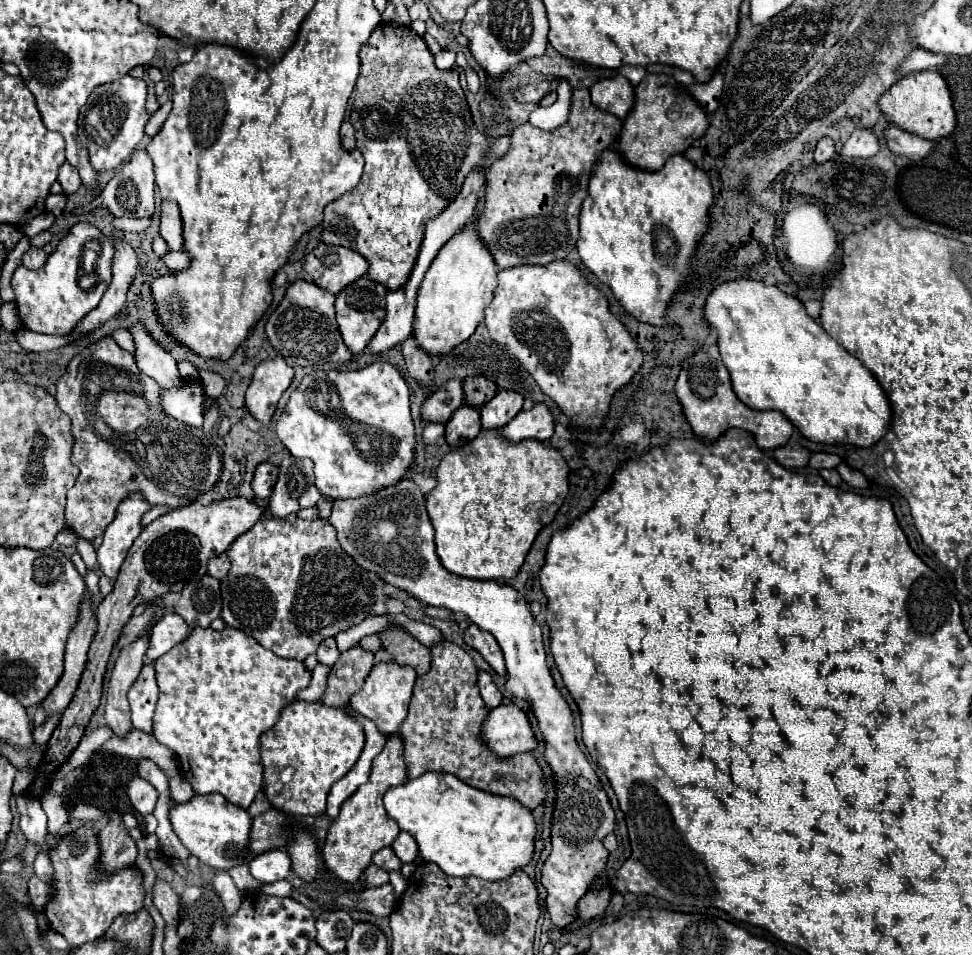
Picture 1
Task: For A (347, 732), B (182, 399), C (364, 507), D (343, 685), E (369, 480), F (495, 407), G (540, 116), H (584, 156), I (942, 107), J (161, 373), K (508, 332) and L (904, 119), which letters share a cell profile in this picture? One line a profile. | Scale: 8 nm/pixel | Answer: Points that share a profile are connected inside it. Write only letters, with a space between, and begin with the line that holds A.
A
B
C
D
E
F
G
H
I L
J
K

